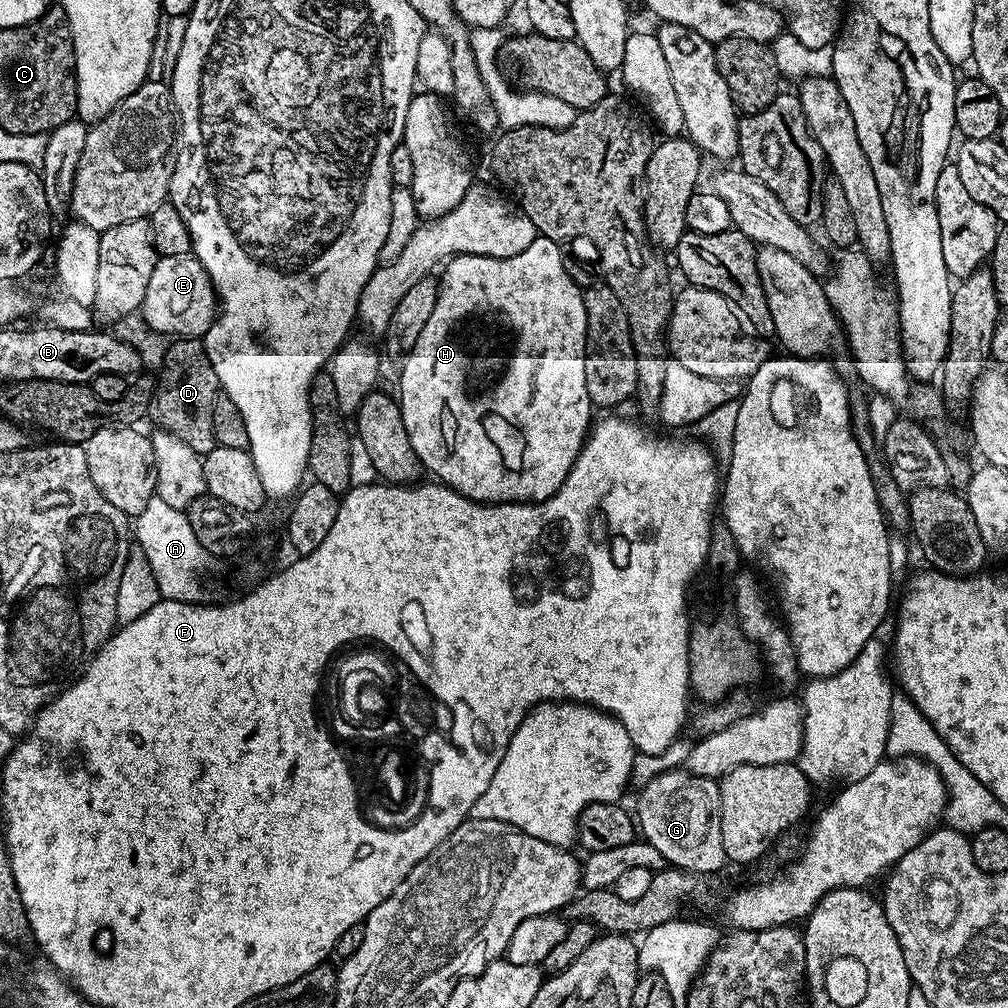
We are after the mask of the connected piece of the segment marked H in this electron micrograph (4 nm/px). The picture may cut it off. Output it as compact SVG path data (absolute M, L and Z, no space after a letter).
M536 235L534 242L522 250L522 254L514 254L510 258L494 258L493 256L453 256L451 260L443 265L438 276L438 298L434 302L434 310L430 313L430 318L426 321L424 332L418 334L418 342L403 357L404 366L400 370L400 392L398 399L402 410L402 422L406 422L406 434L410 434L410 446L414 446L414 454L418 454L420 463L424 465L429 473L433 472L435 479L439 483L448 485L458 494L470 498L479 504L541 504L543 500L548 500L566 482L566 474L574 466L578 454L584 449L584 441L588 439L589 431L594 423L594 405L590 394L586 390L586 362L584 361L584 347L586 346L586 306L584 305L584 294L581 285L575 284L562 268L562 254L560 244L557 241Z

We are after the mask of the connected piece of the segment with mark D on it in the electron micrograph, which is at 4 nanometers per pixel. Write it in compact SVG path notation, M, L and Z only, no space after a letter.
M176 338L164 352L152 390L151 419L156 419L155 427L161 432L174 434L174 438L186 442L190 450L198 453L214 450L218 445L214 438L214 402L221 395L218 374L210 366L208 349L200 338Z

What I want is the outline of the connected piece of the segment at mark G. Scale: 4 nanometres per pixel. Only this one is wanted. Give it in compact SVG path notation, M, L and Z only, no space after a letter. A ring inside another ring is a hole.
M687 770L679 771L664 772L641 790L640 801L635 808L639 831L671 867L701 874L716 872L728 860L722 846L720 785L705 776L695 776Z

